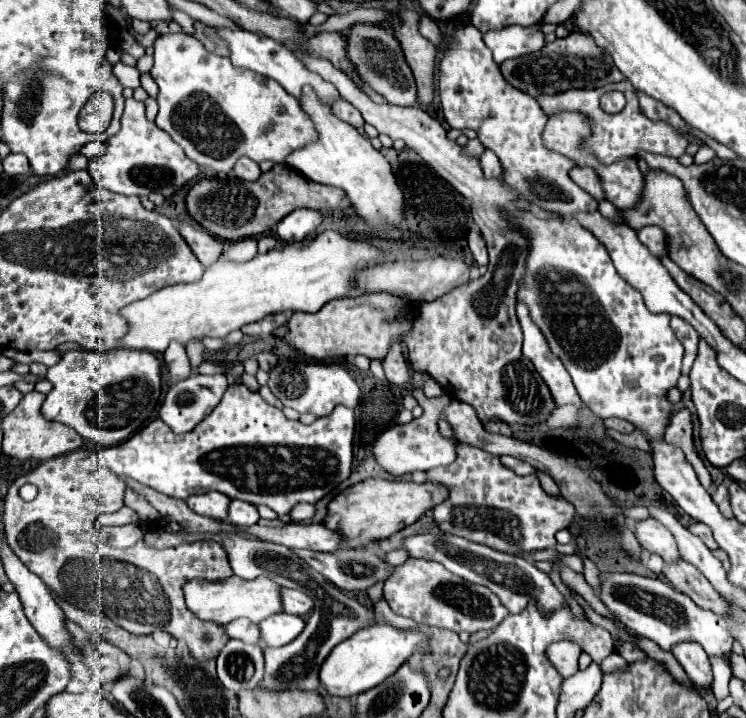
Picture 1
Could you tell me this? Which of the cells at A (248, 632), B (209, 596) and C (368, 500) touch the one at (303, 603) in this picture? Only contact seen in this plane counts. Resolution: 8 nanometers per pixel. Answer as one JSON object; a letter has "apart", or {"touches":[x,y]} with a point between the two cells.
{"A":"apart","B":{"touches":[280,599]},"C":"apart"}

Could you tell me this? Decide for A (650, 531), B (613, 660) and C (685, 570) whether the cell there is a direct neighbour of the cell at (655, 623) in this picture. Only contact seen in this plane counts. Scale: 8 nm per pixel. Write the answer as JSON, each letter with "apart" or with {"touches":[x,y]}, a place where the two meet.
{"A":"apart","B":"apart","C":{"touches":[694,601]}}

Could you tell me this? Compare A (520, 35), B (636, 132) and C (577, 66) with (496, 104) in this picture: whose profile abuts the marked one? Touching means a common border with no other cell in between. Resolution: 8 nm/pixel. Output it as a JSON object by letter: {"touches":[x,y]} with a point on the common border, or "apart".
{"A":{"touches":[489,50]},"B":{"touches":[541,106]},"C":{"touches":[513,86]}}

